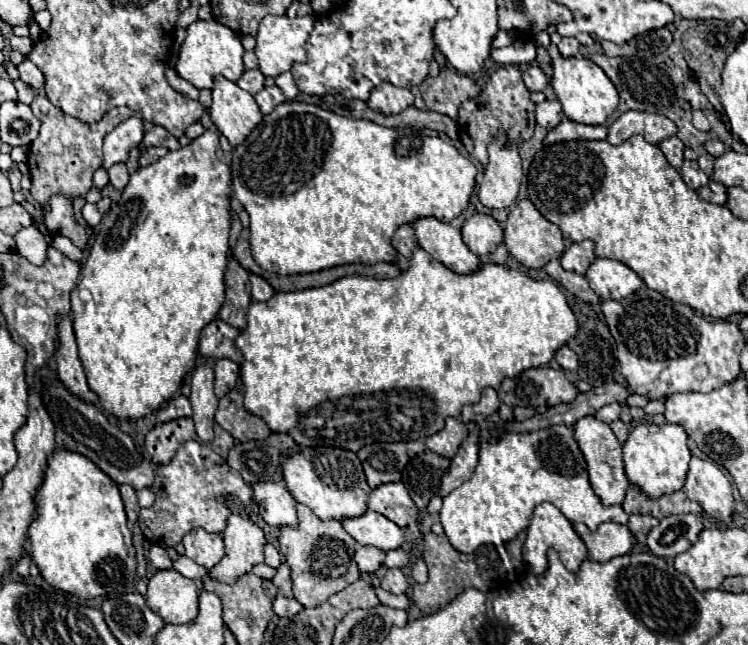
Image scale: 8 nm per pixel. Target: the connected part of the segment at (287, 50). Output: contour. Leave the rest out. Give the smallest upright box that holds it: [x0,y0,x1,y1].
[255,15,315,77]

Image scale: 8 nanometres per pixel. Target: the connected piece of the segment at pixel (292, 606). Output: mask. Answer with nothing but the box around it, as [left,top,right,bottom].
[273,595,303,617]

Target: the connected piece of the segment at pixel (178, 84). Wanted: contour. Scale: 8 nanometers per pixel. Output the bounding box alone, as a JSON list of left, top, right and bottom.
[165,67,199,101]

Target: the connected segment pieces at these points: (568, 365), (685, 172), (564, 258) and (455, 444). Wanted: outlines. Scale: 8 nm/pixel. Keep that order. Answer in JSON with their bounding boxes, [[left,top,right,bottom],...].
[[555,345,579,371],[681,161,709,191],[561,241,595,275],[425,417,467,459]]

